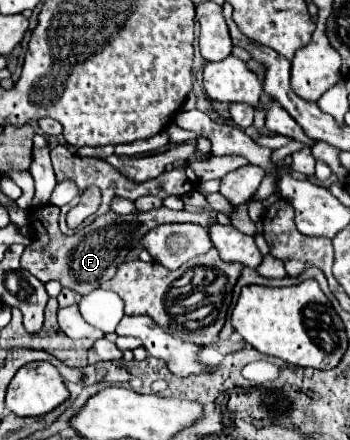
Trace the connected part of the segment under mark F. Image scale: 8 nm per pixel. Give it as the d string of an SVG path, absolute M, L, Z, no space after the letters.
M47 203L41 207L29 207L29 227L31 227L31 243L21 255L21 267L33 273L41 283L47 283L51 279L59 281L63 287L57 301L59 307L69 307L81 301L81 295L87 295L101 287L101 283L109 281L117 265L121 265L131 249L139 245L143 235L151 231L157 225L163 223L199 223L199 225L211 225L213 219L211 215L205 213L191 213L191 211L173 211L167 207L151 209L145 213L129 213L129 215L119 215L115 211L107 211L107 215L99 215L93 223L85 225L79 235L67 237L59 231L57 225L57 215L59 207Z

